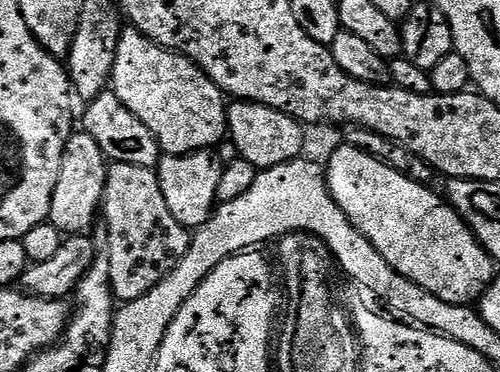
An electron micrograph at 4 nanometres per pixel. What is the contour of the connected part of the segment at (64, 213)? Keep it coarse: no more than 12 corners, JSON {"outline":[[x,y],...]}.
{"outline":[[74,131],[48,223],[88,233],[102,211],[109,164]]}

